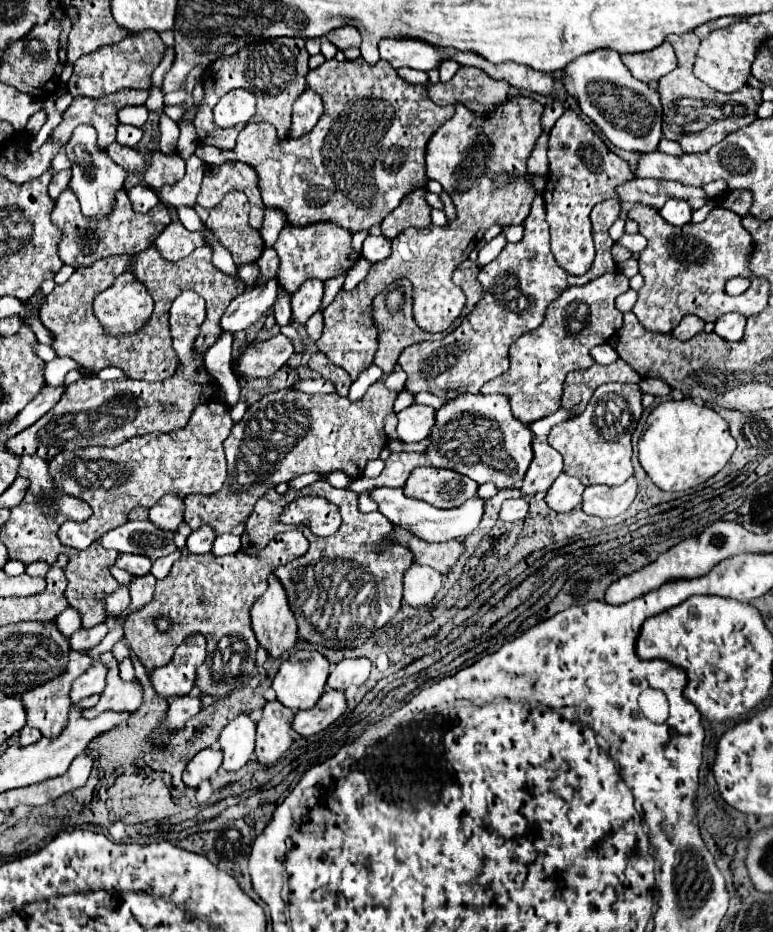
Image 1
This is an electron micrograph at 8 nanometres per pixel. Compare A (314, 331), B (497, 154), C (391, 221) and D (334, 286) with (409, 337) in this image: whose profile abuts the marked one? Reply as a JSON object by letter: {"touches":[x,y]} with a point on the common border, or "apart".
{"A":"apart","B":{"touches":[420,326]},"C":"apart","D":"apart"}

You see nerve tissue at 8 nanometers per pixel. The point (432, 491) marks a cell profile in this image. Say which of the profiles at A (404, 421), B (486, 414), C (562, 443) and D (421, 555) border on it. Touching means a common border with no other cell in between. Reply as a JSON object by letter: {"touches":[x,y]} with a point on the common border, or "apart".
{"A":"apart","B":{"touches":[443,468]},"C":"apart","D":"apart"}

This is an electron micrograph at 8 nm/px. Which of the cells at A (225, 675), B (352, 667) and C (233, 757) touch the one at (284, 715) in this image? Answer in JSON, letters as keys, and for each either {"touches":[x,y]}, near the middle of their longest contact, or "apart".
{"A":"apart","B":"apart","C":{"touches":[254,741]}}

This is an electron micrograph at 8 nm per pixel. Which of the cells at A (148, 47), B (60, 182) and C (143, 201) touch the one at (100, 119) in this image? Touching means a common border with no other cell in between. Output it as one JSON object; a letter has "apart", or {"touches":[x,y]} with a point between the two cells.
{"A":{"touches":[111,93]},"B":"apart","C":"apart"}

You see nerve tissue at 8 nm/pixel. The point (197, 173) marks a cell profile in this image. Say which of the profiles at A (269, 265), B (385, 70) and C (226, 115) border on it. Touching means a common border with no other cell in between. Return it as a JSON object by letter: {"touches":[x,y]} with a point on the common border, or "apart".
{"A":"apart","B":{"touches":[200,158]},"C":"apart"}

